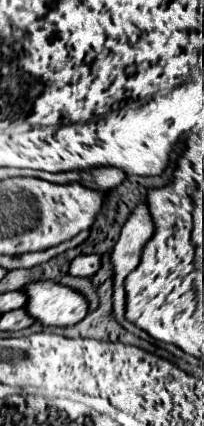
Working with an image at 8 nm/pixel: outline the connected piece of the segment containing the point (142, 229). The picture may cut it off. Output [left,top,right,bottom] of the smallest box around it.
[112,202,154,324]

